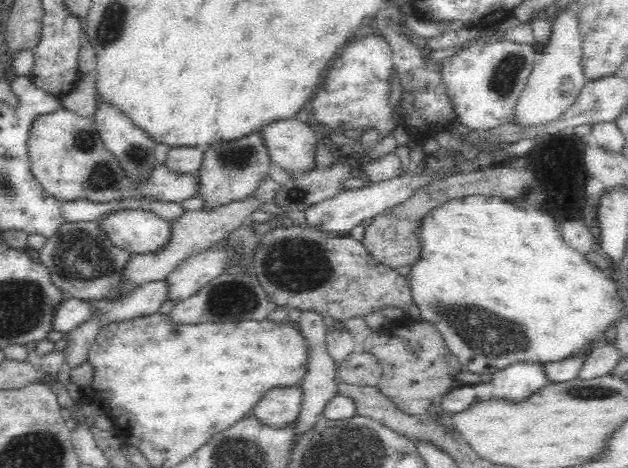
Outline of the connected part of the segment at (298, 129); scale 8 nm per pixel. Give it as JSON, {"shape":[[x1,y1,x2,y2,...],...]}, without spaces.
{"shape":[[298,119,273,122,261,130,265,134,272,165,282,168,289,178,316,169,316,150,321,133,312,123]]}

